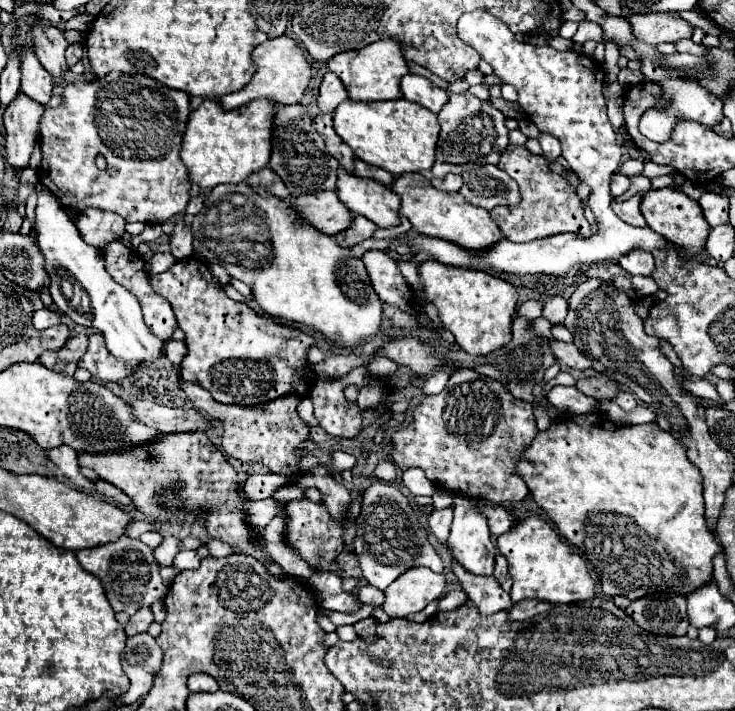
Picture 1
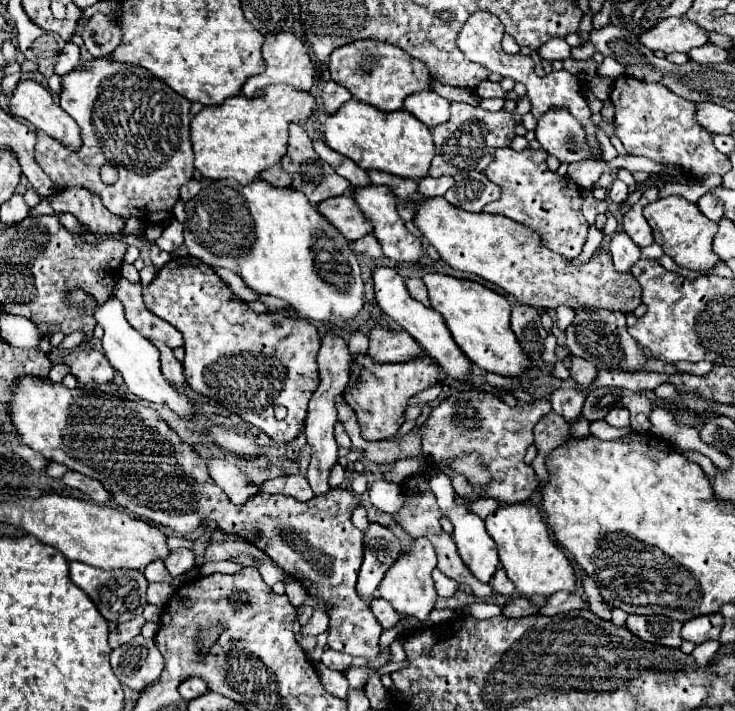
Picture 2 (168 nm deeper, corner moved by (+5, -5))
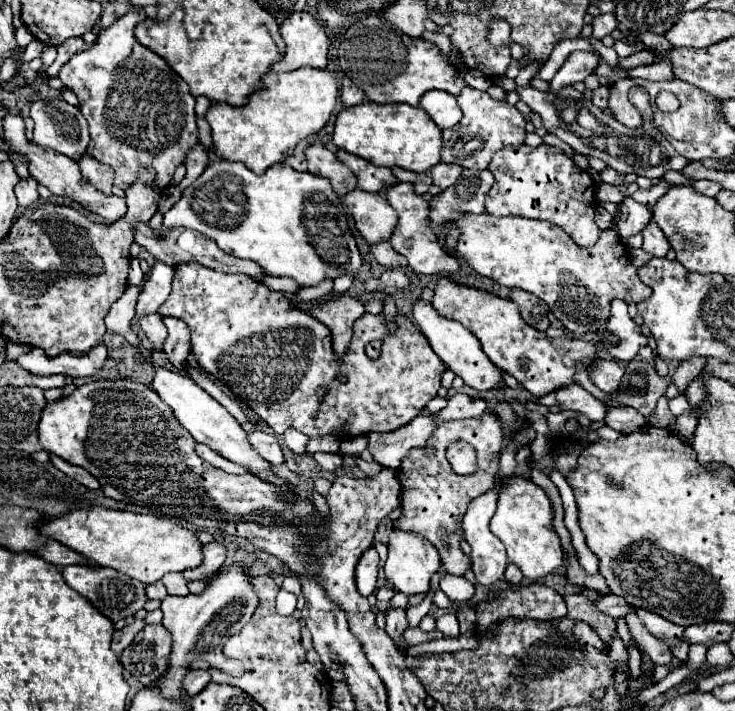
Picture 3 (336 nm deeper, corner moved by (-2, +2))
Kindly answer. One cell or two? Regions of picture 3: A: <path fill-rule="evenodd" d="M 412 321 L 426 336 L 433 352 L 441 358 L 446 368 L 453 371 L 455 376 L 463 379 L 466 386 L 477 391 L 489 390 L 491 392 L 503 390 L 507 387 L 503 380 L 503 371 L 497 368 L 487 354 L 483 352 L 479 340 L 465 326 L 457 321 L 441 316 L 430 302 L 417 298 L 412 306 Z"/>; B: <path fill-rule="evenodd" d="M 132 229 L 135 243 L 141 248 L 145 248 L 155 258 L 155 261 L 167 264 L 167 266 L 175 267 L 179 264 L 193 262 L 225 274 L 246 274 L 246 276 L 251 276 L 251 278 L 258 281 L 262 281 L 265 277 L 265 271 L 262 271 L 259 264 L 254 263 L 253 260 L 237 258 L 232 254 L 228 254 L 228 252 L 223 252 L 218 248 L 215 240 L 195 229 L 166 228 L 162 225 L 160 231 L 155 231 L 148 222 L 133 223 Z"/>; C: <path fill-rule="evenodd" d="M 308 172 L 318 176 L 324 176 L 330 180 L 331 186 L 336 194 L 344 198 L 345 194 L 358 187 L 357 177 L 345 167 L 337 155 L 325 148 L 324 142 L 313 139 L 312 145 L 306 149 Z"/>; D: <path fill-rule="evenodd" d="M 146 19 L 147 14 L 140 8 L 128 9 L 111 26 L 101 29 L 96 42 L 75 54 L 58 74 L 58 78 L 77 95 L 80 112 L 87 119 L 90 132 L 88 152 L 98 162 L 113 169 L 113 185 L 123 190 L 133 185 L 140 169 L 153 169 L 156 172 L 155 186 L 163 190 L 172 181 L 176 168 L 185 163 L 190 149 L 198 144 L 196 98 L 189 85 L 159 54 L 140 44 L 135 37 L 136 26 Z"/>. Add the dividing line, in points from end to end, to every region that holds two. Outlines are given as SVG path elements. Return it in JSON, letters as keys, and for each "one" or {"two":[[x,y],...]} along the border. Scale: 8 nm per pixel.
{"A":"one","B":"one","C":"one","D":"one"}

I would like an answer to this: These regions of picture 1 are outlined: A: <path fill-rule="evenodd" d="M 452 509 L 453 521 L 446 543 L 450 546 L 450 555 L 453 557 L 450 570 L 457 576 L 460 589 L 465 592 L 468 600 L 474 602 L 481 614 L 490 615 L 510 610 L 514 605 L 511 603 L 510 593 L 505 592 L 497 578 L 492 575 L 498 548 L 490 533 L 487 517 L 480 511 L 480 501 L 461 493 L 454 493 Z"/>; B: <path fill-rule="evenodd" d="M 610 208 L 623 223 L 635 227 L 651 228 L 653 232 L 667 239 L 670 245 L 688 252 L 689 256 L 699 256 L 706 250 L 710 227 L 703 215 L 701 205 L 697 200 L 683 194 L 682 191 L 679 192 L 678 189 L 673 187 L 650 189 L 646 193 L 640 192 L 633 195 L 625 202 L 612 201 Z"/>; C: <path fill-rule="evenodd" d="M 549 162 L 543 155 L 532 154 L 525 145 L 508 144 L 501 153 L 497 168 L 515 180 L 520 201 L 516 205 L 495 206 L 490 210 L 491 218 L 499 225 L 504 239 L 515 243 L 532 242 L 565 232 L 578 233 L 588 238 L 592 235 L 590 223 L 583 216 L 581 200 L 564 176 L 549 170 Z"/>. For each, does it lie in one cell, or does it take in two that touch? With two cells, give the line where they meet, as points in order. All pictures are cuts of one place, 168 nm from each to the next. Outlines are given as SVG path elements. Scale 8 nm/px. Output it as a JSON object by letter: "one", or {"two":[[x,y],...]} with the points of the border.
{"A":{"two":[[453,559],[473,573],[491,575]]},"B":{"two":[[644,193],[641,198],[640,209],[648,226]]},"C":"one"}

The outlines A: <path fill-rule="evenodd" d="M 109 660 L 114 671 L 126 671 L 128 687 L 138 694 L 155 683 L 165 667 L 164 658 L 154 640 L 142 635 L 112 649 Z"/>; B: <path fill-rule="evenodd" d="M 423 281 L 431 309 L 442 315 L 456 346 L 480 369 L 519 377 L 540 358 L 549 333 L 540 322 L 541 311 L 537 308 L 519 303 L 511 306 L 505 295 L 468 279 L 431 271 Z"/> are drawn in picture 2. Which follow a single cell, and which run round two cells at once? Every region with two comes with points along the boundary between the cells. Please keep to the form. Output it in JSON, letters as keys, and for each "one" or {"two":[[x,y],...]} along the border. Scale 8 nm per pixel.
{"A":"one","B":{"two":[[513,306],[510,310],[510,328],[517,339],[521,351],[532,363]]}}

